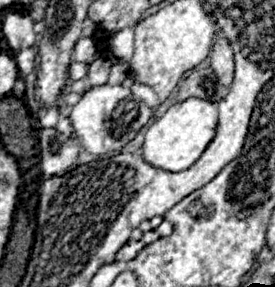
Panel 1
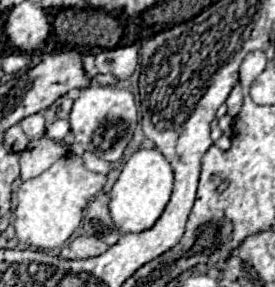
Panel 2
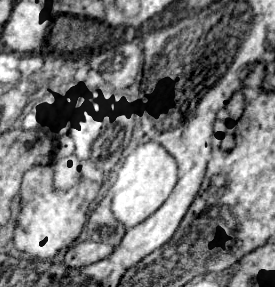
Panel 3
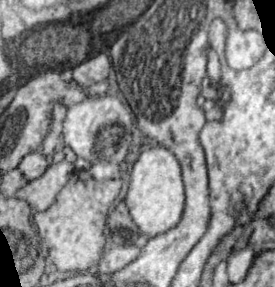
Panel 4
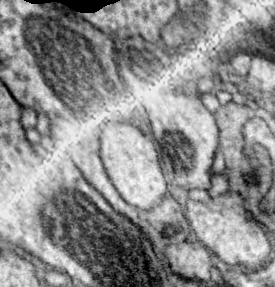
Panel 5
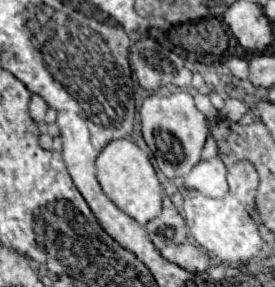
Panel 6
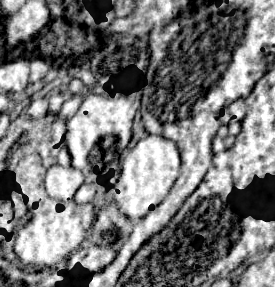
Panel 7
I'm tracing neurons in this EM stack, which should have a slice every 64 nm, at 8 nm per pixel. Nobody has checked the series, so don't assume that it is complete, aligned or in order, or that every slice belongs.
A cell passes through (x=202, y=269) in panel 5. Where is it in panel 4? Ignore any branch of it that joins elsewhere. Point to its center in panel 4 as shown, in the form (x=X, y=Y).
(x=115, y=259)

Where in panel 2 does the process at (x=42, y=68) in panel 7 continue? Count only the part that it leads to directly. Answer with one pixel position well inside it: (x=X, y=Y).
(x=11, y=64)

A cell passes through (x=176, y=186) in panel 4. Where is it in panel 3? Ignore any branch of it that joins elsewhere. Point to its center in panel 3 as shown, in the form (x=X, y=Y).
(x=149, y=175)

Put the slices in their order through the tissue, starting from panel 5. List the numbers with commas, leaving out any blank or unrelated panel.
5, 7, 6, 3, 1, 2, 4

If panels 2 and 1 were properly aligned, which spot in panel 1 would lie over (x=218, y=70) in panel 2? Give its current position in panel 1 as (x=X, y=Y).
(x=94, y=244)

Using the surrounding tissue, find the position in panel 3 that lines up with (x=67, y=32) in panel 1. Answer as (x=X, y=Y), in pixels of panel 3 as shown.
(x=9, y=112)

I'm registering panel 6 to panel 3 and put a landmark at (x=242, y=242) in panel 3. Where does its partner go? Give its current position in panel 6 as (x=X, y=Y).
(x=32, y=242)

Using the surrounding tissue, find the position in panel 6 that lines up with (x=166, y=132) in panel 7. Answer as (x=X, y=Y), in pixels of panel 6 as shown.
(x=108, y=132)

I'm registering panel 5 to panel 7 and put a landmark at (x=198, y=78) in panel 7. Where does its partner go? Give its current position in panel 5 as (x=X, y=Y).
(x=69, y=84)

